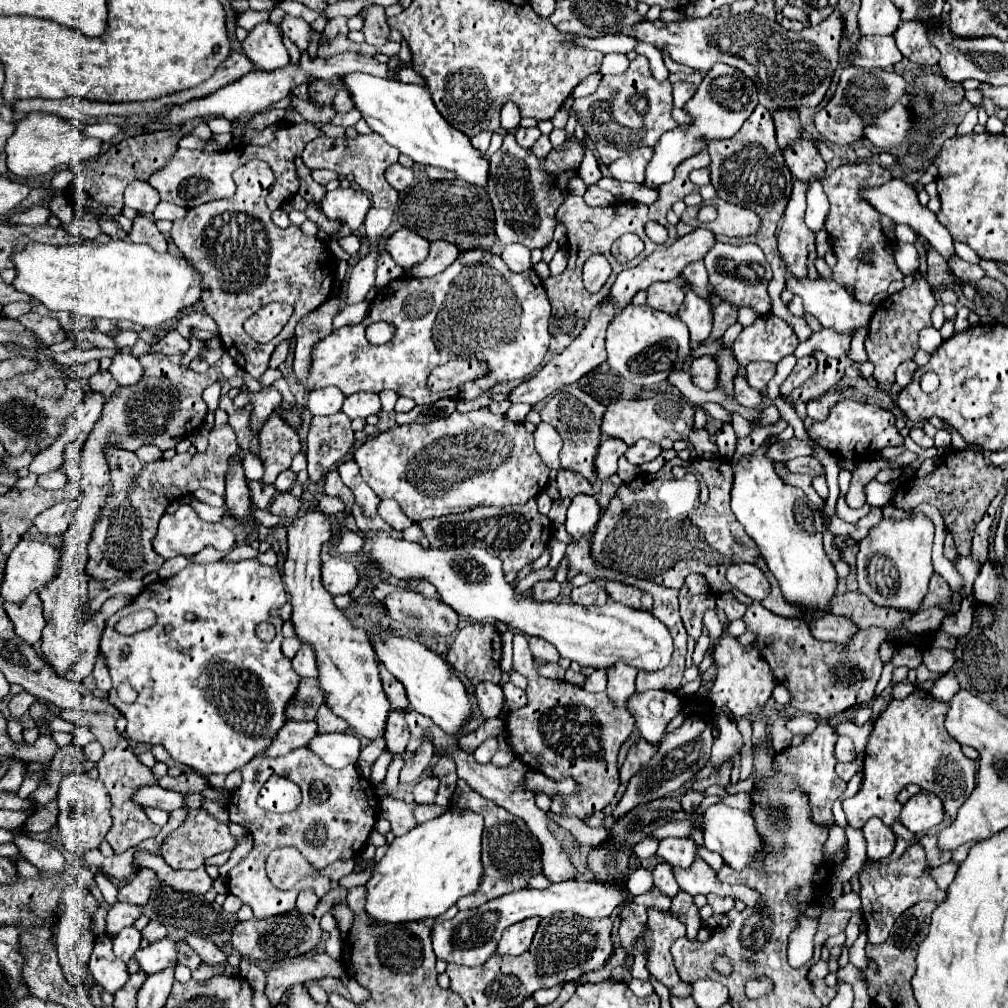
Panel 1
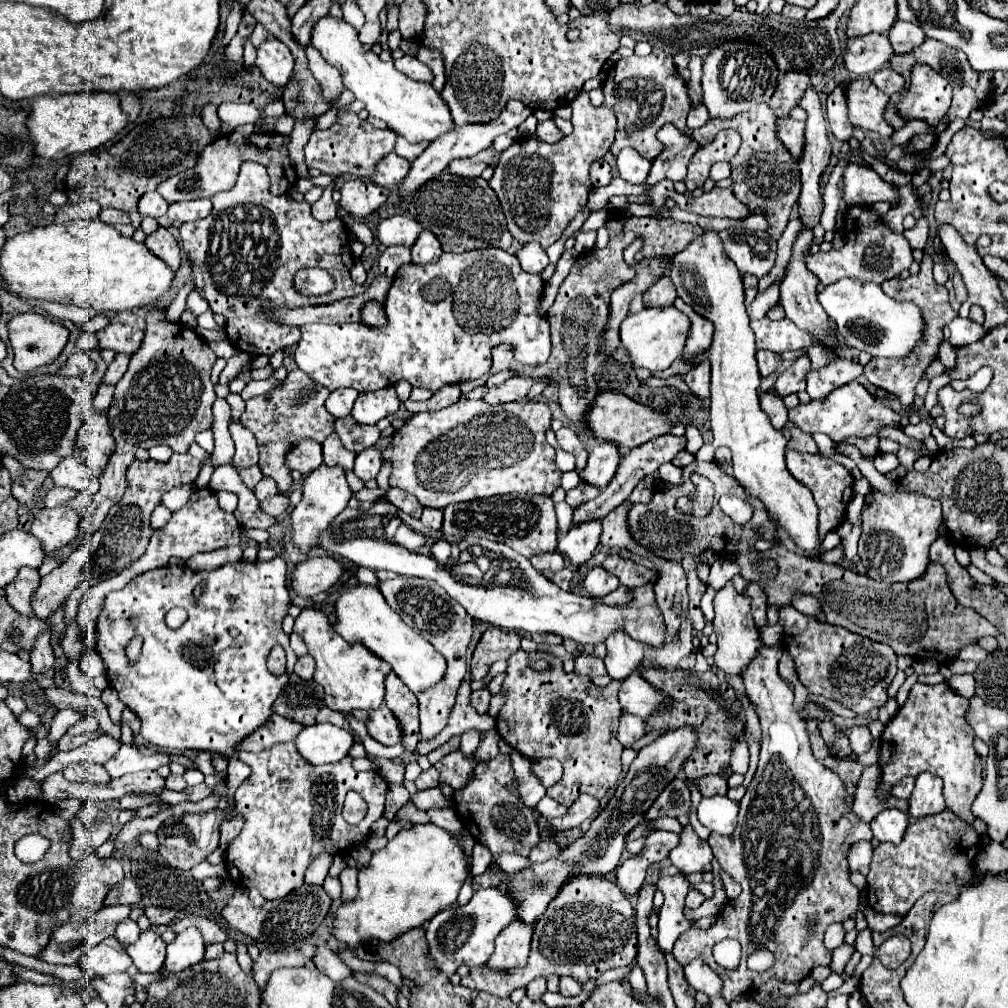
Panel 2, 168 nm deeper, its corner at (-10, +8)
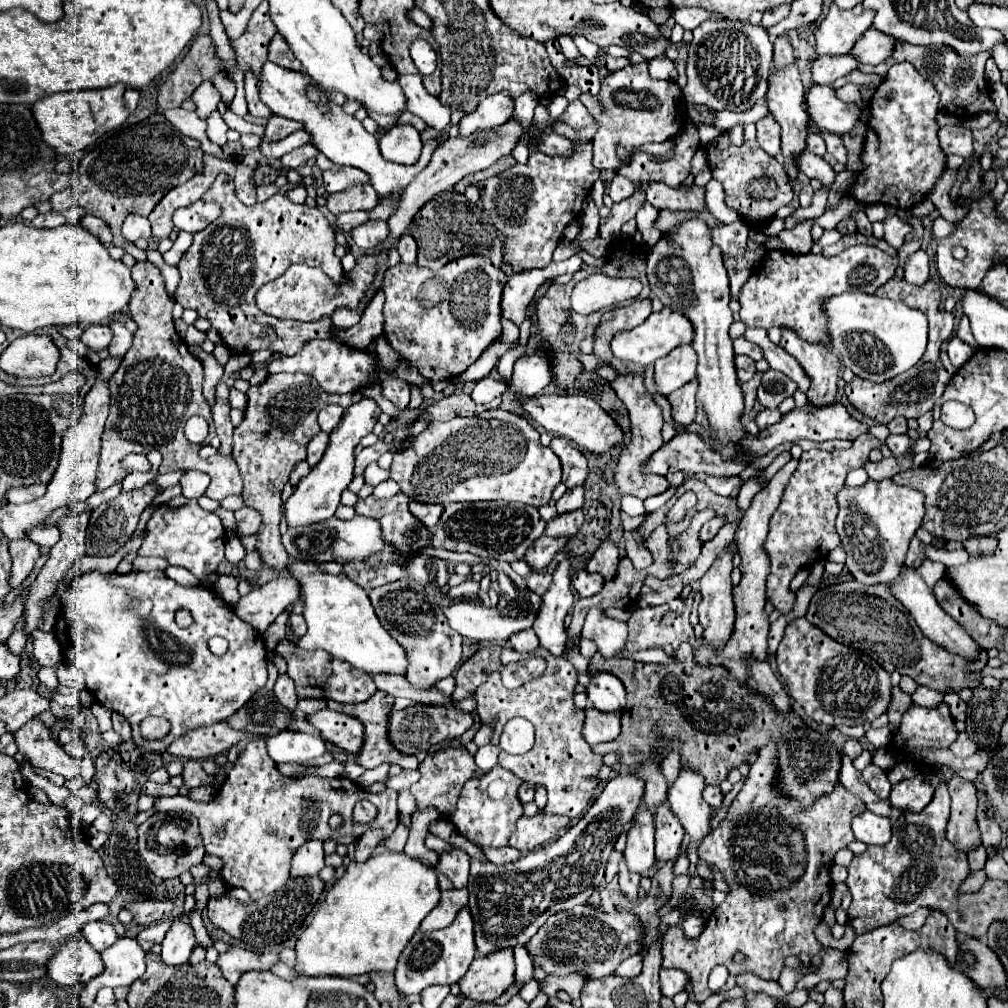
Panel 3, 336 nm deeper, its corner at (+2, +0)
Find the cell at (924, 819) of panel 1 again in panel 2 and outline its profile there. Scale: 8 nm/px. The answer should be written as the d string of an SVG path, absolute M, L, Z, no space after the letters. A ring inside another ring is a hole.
M930 772L918 774L916 786L914 786L908 802L910 802L908 814L912 818L924 818L924 816L942 812L946 808L944 796L942 796L942 780Z

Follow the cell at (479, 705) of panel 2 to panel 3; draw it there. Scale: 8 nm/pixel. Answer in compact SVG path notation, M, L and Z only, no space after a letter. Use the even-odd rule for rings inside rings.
M412 706L400 712L392 712L390 740L404 754L418 754L420 750L428 750L432 744L438 744L446 738L462 736L468 728L472 728L472 724L472 714L464 710L448 710L442 706Z

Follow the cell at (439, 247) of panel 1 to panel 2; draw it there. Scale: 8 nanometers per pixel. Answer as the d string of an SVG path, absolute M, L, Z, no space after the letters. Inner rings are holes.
M424 230L422 236L418 236L418 240L412 246L412 262L414 264L436 262L440 254L442 254L442 248L430 230Z

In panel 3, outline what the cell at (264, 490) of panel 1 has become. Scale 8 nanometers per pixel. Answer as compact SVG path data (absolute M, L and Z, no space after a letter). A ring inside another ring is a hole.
M148 260L136 262L132 268L132 278L136 282L138 292L134 292L134 296L128 304L128 316L138 324L138 330L134 332L130 350L122 358L120 368L116 370L116 374L110 378L110 384L108 384L108 388L110 388L110 416L106 420L106 428L102 434L102 460L100 460L100 466L96 472L96 492L110 488L114 482L124 478L126 472L120 466L120 460L124 454L128 454L128 452L148 454L150 450L160 450L164 460L168 462L168 464L164 464L164 460L162 460L160 470L158 470L160 474L174 472L174 470L202 470L212 478L210 488L206 490L208 498L224 500L230 494L242 494L242 478L238 476L238 466L204 464L204 460L198 456L198 450L202 448L202 444L192 444L184 436L184 426L186 426L188 418L192 418L196 414L204 416L210 424L210 434L206 440L212 440L216 436L216 432L214 432L214 424L212 424L210 406L206 404L206 400L202 396L202 374L204 374L202 362L188 350L186 342L182 340L182 336L174 328L174 318L172 318L174 302L166 294L166 282L164 282L160 268L156 268Z

